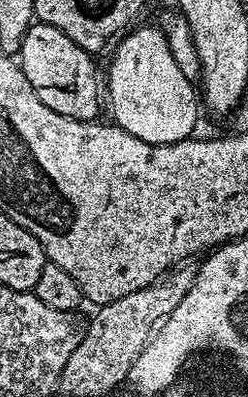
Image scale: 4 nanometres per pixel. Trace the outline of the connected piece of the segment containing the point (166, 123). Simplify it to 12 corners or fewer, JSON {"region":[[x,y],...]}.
{"region":[[158,26],[128,30],[105,75],[116,127],[196,134],[201,99]]}

